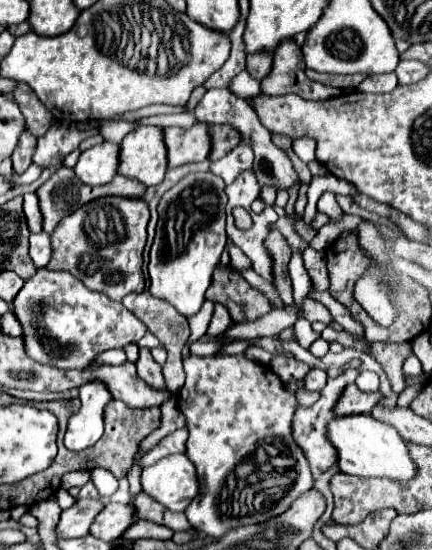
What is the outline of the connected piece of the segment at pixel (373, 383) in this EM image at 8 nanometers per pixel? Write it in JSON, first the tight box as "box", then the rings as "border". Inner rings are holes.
{"box":[355,371,379,391],"border":[[[371,371],[359,373],[359,377],[357,377],[355,383],[357,383],[357,387],[361,391],[377,391],[379,389],[379,377],[375,373],[371,373]]]}

